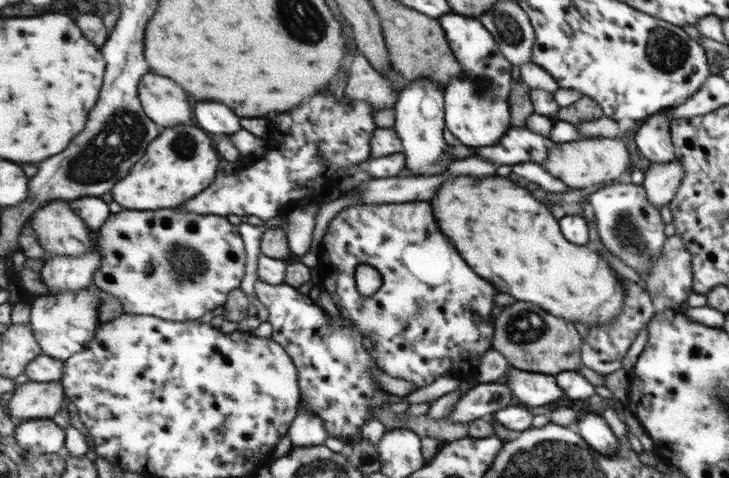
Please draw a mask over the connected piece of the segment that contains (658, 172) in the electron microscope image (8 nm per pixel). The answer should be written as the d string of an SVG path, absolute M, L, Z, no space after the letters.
M677 159L663 164L648 163L640 185L646 190L649 202L660 208L674 197L683 175L684 168Z

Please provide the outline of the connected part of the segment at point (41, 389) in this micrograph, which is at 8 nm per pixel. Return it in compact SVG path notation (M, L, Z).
M27 381L16 388L8 402L9 416L23 421L52 419L63 409L65 388L62 382Z

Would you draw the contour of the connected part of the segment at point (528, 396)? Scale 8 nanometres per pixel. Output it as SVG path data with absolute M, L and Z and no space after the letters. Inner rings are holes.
M512 367L508 369L506 386L521 404L543 406L565 397L555 383L555 375L524 372Z

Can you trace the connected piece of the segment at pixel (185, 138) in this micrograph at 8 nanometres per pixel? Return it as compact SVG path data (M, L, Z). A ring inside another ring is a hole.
M193 126L163 127L161 138L149 146L145 158L137 162L137 166L131 170L129 178L119 182L113 192L113 200L117 200L121 207L129 210L157 210L157 208L175 209L205 190L217 172L219 158L211 146L211 140L205 132Z

